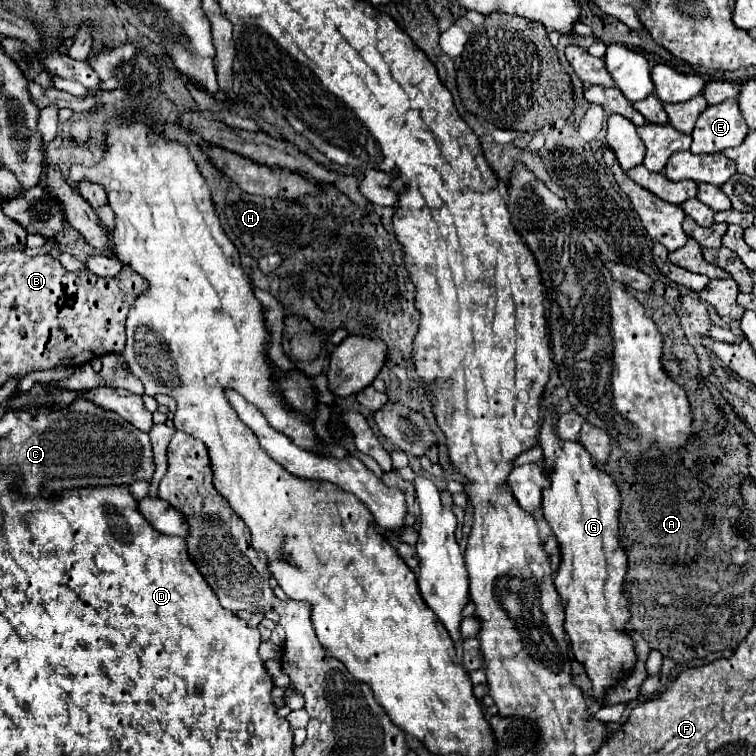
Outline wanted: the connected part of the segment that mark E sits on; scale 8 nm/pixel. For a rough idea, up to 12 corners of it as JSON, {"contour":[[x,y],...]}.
{"contour":[[738,102],[708,106],[696,120],[690,152],[740,146],[748,126]]}

